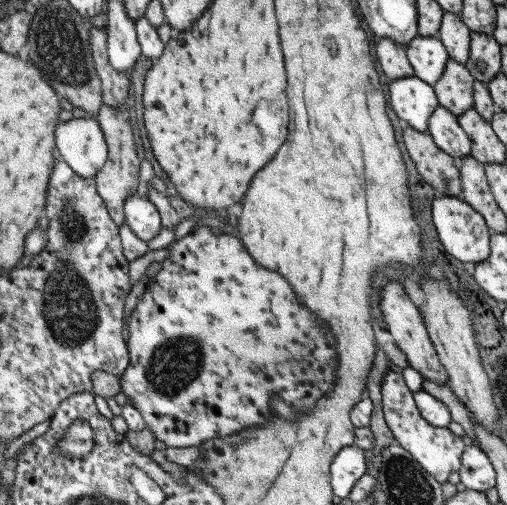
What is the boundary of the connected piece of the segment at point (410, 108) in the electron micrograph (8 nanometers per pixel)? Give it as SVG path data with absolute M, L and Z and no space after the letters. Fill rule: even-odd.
M414 76L390 80L390 106L400 122L427 132L429 116L439 106L431 85Z

